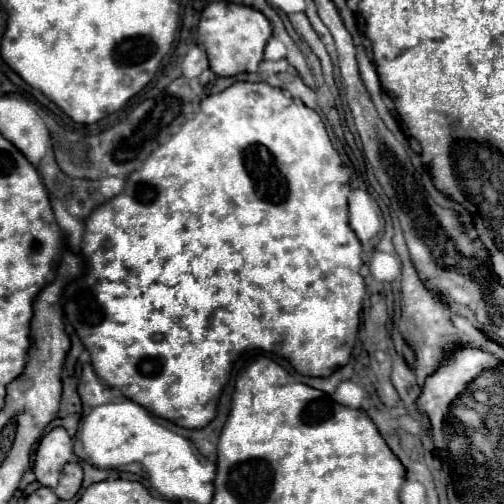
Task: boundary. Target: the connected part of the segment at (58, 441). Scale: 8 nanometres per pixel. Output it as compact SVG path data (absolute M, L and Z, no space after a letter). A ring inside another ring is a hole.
M58 426L52 432L48 432L36 448L34 472L36 472L38 482L42 486L54 488L58 484L62 466L68 464L70 460L74 460L72 438L68 436L68 432L64 428Z

